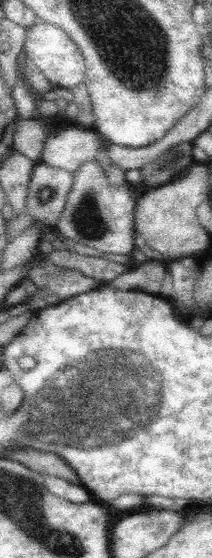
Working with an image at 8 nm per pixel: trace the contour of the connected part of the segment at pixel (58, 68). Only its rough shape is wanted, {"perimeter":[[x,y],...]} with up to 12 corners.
{"perimeter":[[38,20],[24,52],[55,89],[83,85],[85,62],[61,29]]}

